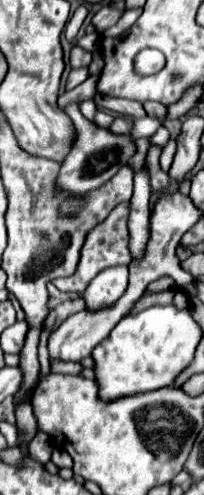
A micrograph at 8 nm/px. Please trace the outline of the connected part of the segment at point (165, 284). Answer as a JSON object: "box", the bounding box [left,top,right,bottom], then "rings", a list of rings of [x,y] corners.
{"box":[144,276,175,295],"rings":[[[163,276],[160,277],[160,279],[156,279],[154,283],[150,283],[146,291],[144,291],[144,295],[148,295],[148,293],[160,293],[162,291],[171,290],[175,286],[175,282],[172,278]]]}

